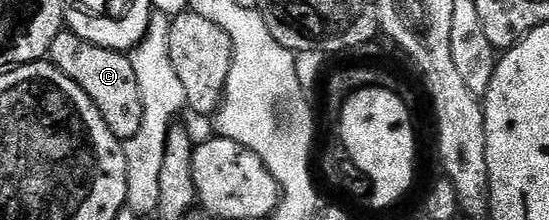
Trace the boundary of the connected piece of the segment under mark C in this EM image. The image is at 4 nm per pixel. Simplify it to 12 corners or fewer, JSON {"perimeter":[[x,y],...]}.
{"perimeter":[[64,30],[49,63],[125,142],[144,121],[130,56]]}

